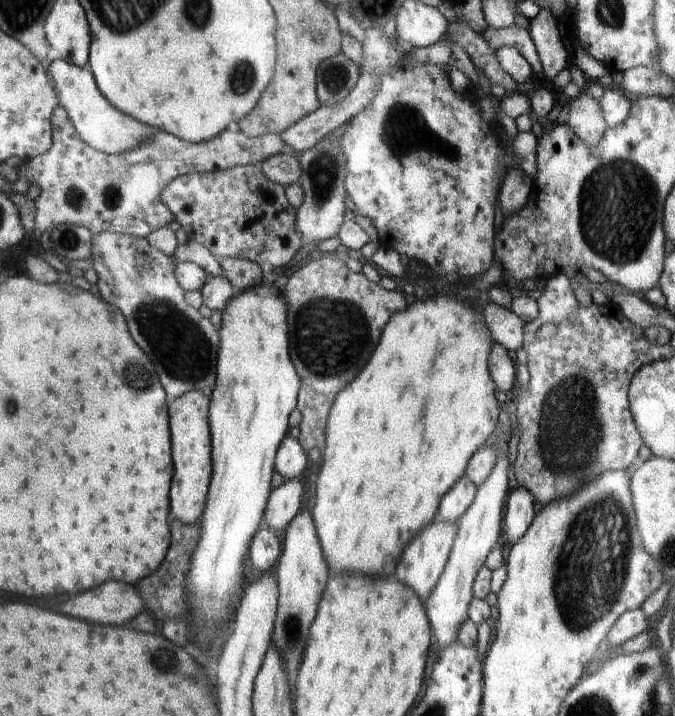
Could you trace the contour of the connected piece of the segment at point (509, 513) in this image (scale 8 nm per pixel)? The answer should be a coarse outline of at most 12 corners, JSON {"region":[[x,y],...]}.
{"region":[[526,487],[510,488],[503,516],[505,556],[534,520]]}

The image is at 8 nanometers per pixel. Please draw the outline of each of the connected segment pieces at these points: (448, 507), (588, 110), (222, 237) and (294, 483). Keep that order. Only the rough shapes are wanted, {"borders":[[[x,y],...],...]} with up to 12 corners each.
{"borders":[[[462,475],[440,499],[434,521],[458,521],[477,486]],[[587,90],[570,100],[567,123],[587,145],[609,126]],[[259,165],[173,178],[187,238],[282,270],[305,242]],[[285,480],[270,493],[263,519],[278,536],[301,512],[305,482]]]}

